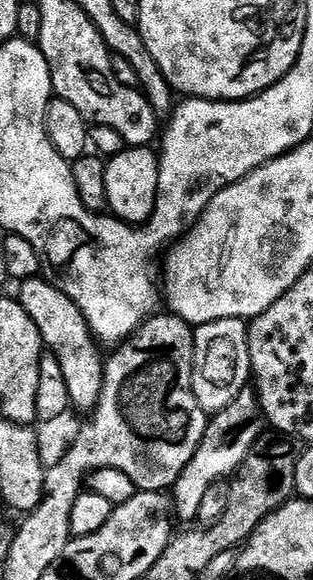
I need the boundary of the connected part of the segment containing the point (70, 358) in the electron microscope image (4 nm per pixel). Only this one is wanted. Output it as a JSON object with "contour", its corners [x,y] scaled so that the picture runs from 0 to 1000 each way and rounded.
{"contour":[[[134,478],[80,483],[67,490],[70,503],[51,514],[102,547],[109,559],[128,567],[134,590],[157,610],[176,612],[192,622],[192,636],[204,643],[204,657],[217,664],[224,693],[240,703],[297,710],[326,678],[326,645],[332,641],[332,612],[323,612],[319,593],[300,583],[297,571],[259,533],[236,524],[185,491],[144,488]]]}

